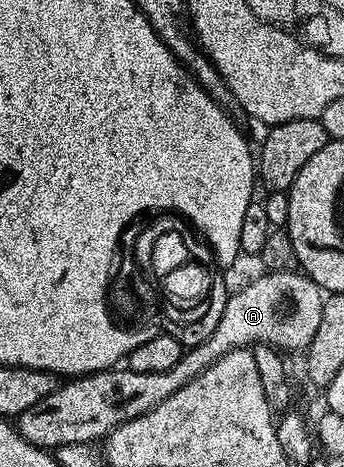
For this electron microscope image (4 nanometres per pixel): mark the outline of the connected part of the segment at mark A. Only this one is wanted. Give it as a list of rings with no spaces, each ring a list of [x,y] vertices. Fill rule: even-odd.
[[[299,270],[264,271],[262,275],[228,295],[217,330],[213,330],[205,342],[186,349],[173,370],[165,370],[162,374],[137,374],[126,366],[116,366],[106,368],[104,372],[68,379],[60,383],[49,398],[41,398],[37,406],[29,406],[29,410],[18,416],[17,427],[21,438],[48,450],[71,444],[90,445],[97,442],[95,440],[102,441],[110,436],[117,426],[133,418],[141,418],[141,414],[161,406],[169,394],[177,394],[181,386],[193,382],[193,378],[209,370],[213,362],[233,350],[266,344],[284,353],[302,353],[309,342],[313,342],[317,326],[321,326],[324,293]]]

